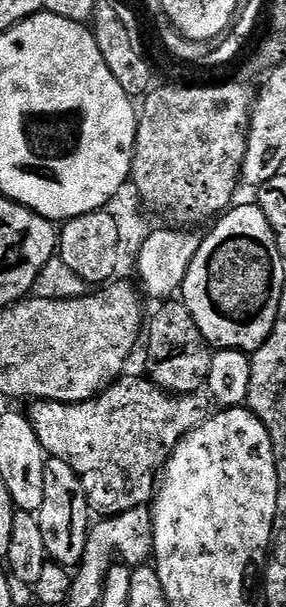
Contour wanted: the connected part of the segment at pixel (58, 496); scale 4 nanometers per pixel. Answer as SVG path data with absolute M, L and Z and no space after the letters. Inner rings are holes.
M49 457L44 472L44 500L36 513L47 557L65 568L82 563L92 522L92 513L79 476L62 459ZM91 519L91 520L90 520Z

